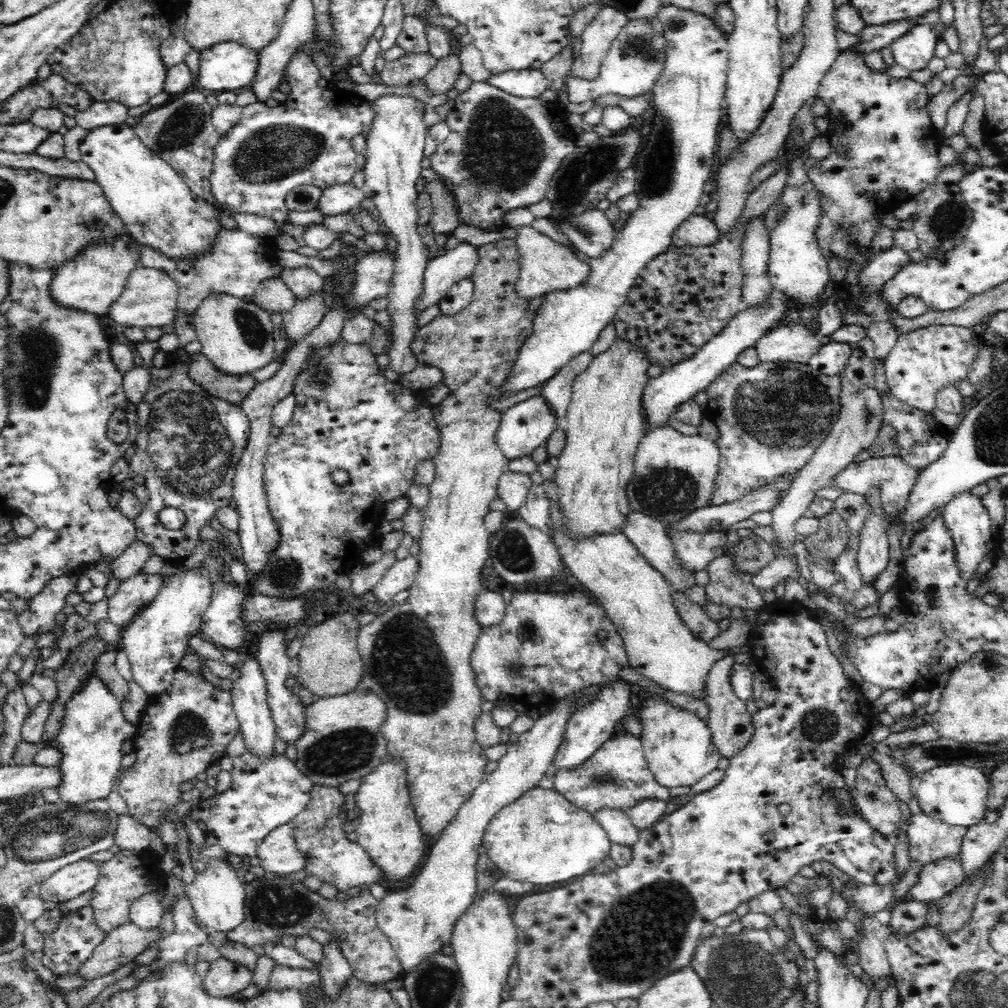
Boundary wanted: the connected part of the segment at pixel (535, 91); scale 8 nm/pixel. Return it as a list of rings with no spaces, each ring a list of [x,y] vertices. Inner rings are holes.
[[[530,69],[495,74],[488,78],[487,83],[520,98],[538,98],[551,86],[543,72]]]

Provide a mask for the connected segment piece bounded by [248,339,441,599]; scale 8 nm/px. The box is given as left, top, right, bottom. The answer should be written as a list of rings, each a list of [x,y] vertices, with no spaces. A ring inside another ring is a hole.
[[[343,339],[338,344],[331,344],[327,347],[312,349],[308,356],[303,371],[300,371],[295,378],[292,394],[296,397],[296,408],[292,420],[281,430],[274,432],[268,443],[266,460],[264,461],[263,481],[267,494],[267,503],[274,523],[280,531],[280,542],[270,554],[268,564],[264,566],[262,574],[250,576],[248,586],[251,594],[262,596],[278,597],[280,599],[299,597],[302,595],[313,595],[316,591],[330,591],[335,588],[336,576],[340,573],[347,574],[354,567],[363,564],[361,556],[368,547],[378,545],[377,528],[385,514],[385,504],[391,500],[404,497],[411,481],[416,474],[416,467],[420,461],[430,460],[436,456],[440,446],[440,431],[434,417],[432,406],[428,406],[420,396],[420,392],[410,390],[398,381],[392,381],[384,377],[383,371],[378,368],[376,355],[372,354],[369,346],[364,344],[348,344]],[[334,470],[346,470],[349,480],[344,485],[338,485],[332,480]]]

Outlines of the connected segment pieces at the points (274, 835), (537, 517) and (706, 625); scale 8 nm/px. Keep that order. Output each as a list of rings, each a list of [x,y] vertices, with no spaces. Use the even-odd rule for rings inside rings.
[[[286,823],[275,828],[262,840],[256,856],[259,858],[259,866],[271,875],[288,876],[291,872],[304,869],[306,859],[296,847],[294,839],[294,825]]]
[[[532,484],[524,504],[516,512],[526,524],[545,530],[550,525],[550,505],[551,499],[546,496],[544,485]]]
[[[672,592],[672,599],[676,605],[676,611],[684,624],[692,632],[695,638],[710,643],[719,633],[719,627],[716,621],[708,617],[702,605],[698,605],[688,599],[688,596],[682,592]]]

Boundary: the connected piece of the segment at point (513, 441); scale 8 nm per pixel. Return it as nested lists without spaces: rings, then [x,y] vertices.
[[[540,394],[509,407],[502,416],[496,433],[497,445],[509,460],[516,460],[530,456],[538,446],[545,444],[553,430],[556,430],[562,421],[554,417],[546,399]]]

